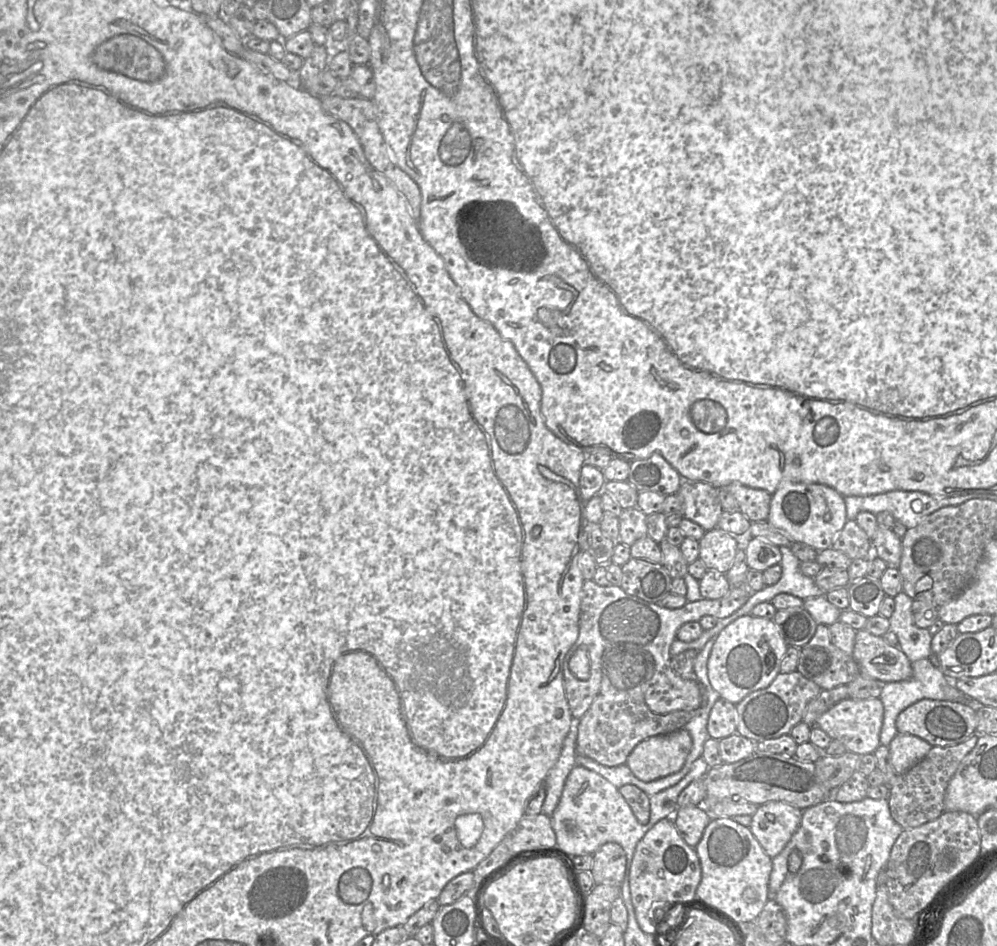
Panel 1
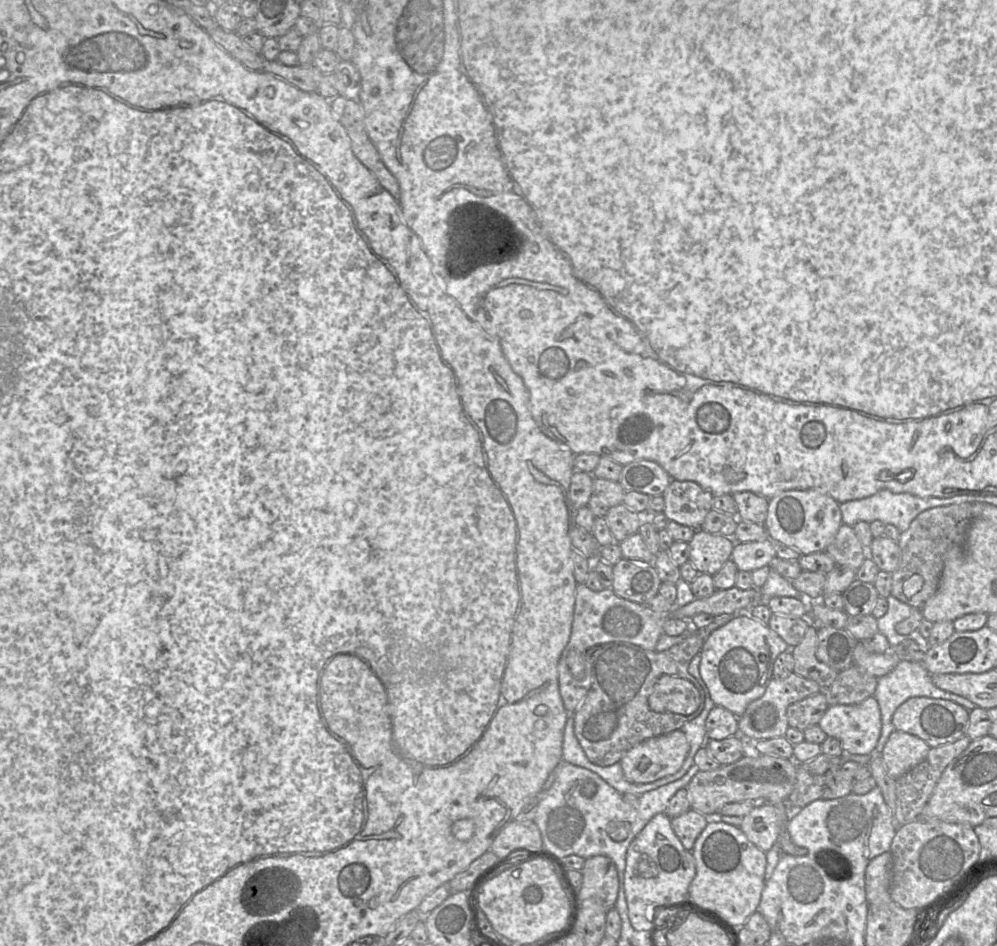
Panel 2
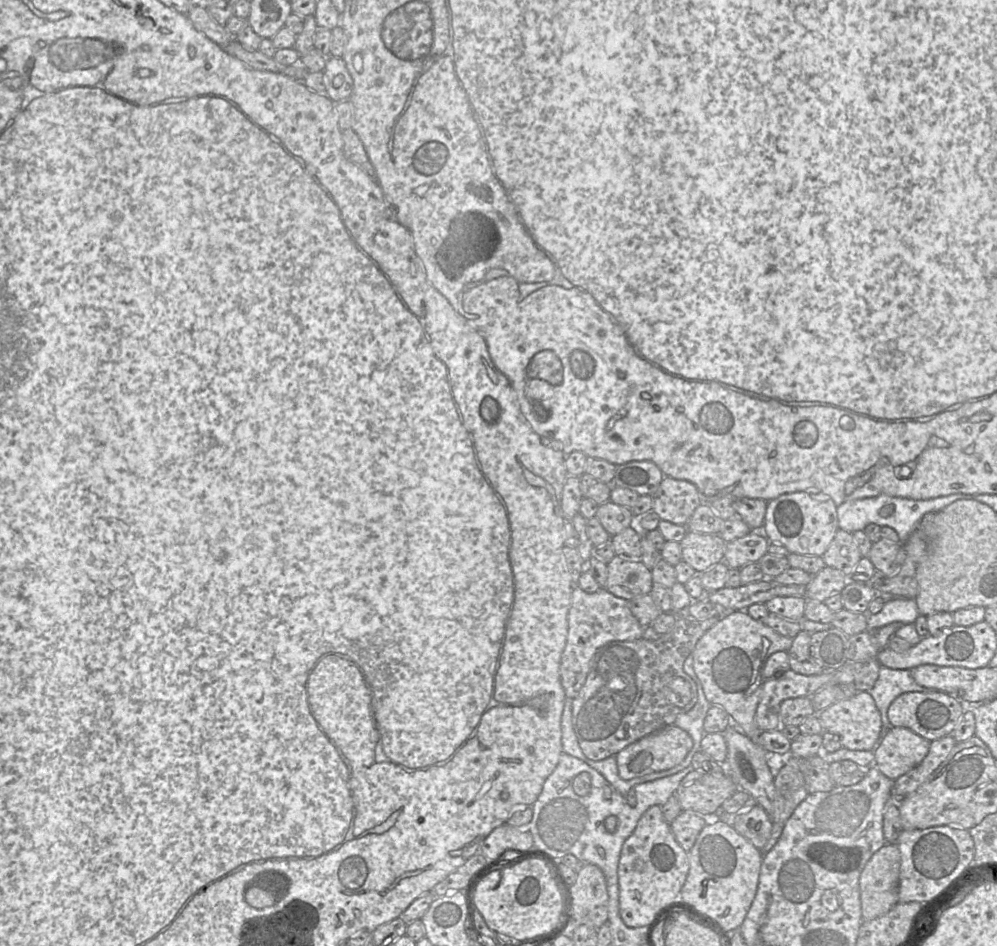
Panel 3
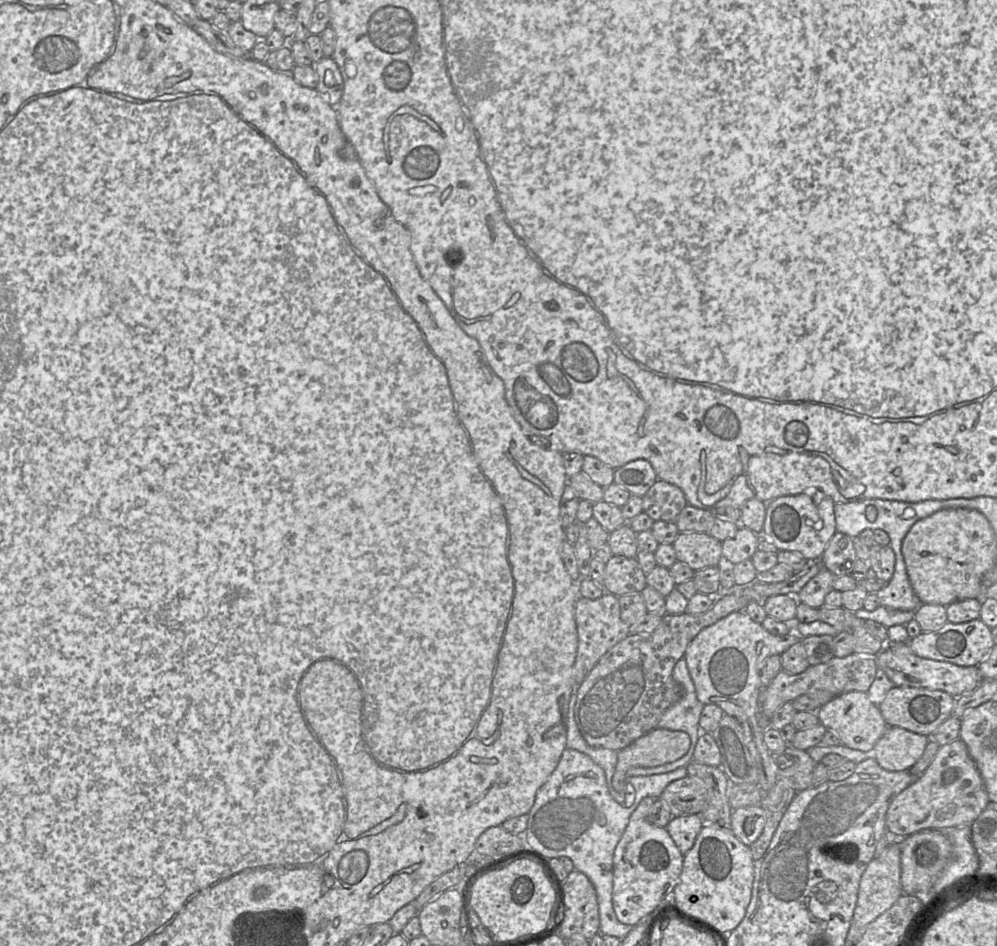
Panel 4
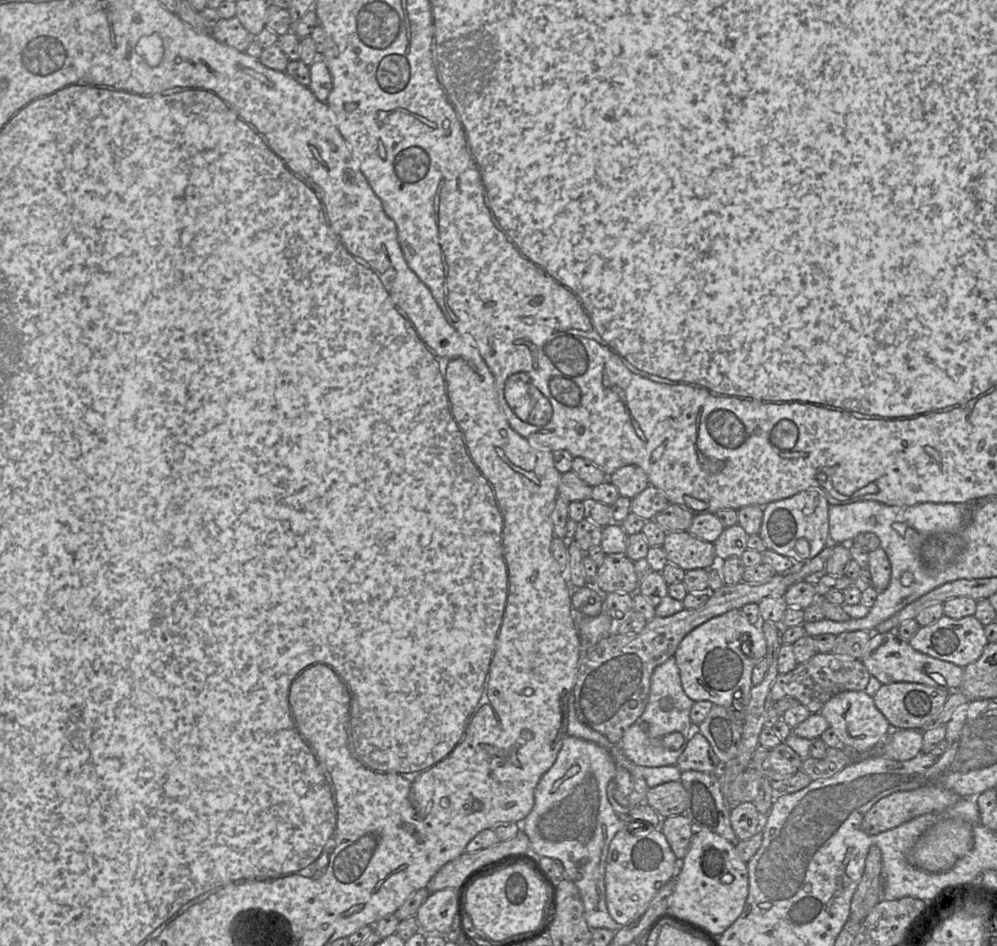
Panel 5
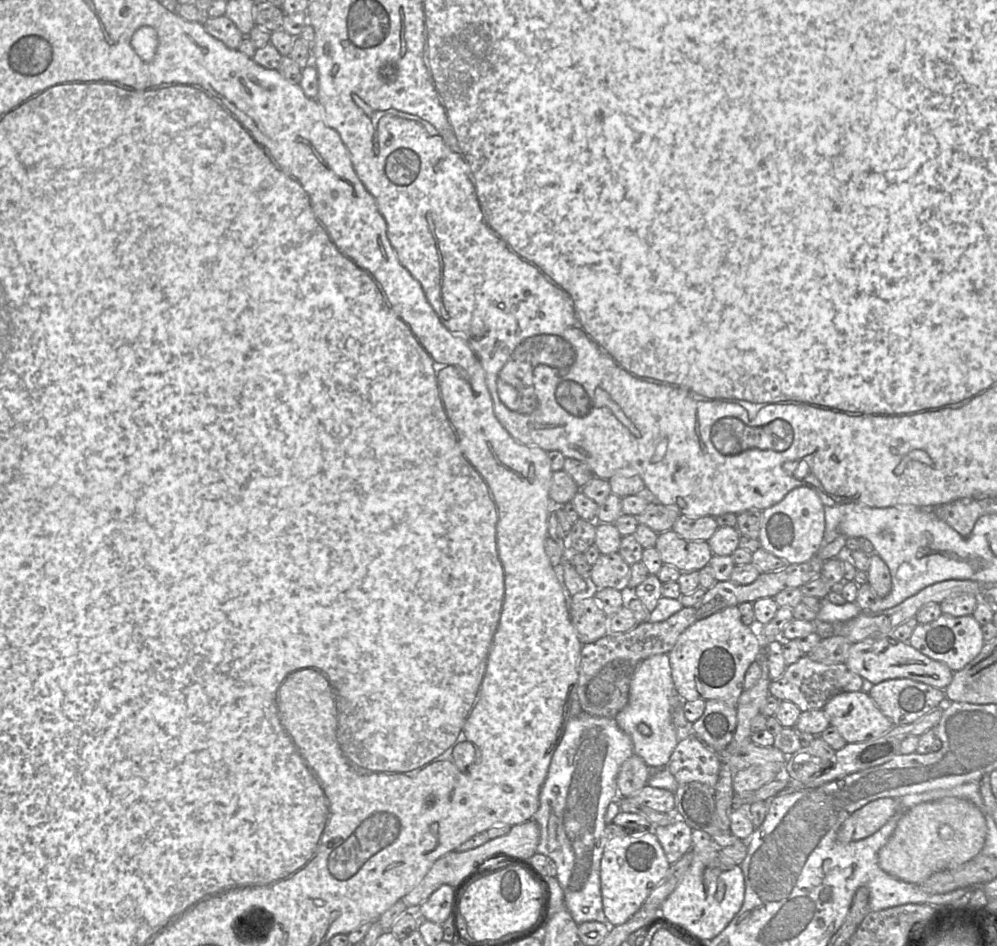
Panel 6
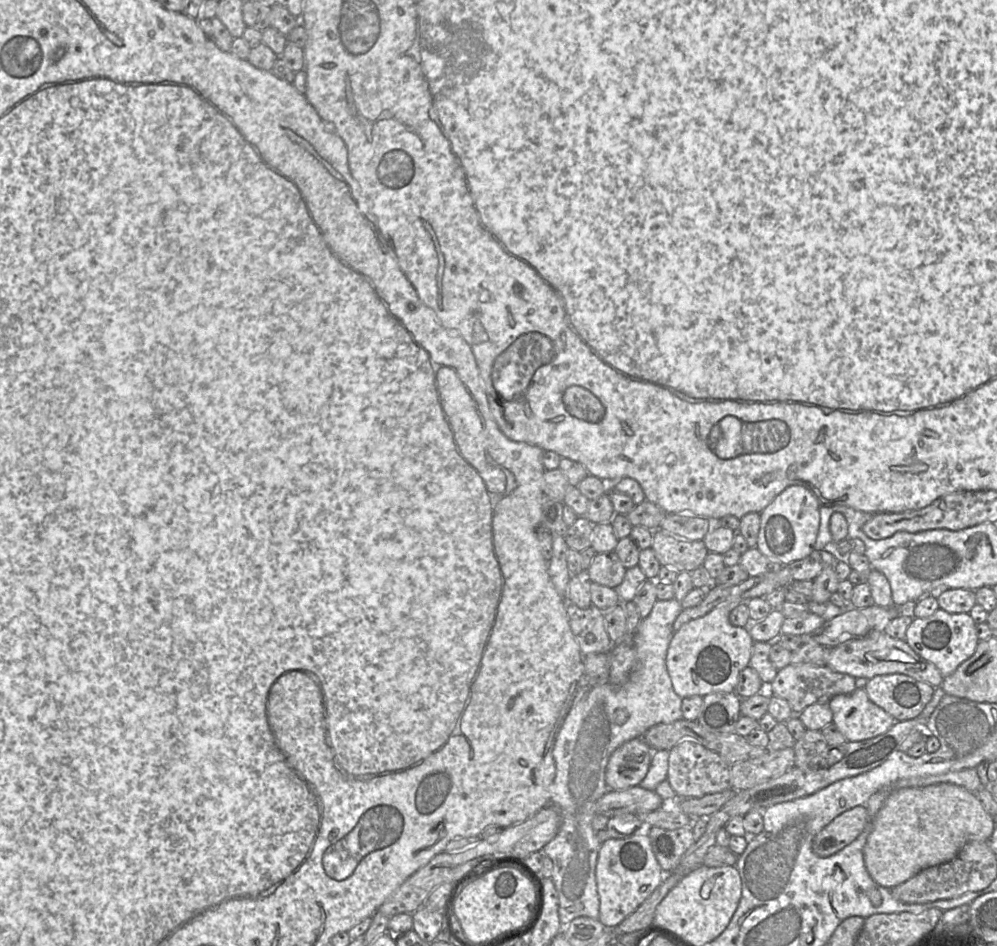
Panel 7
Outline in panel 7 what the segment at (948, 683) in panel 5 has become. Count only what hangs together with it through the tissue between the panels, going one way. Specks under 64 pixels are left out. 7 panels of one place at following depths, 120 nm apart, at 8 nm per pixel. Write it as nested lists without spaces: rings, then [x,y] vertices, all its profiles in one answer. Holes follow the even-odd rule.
[[[872,631],[864,637],[833,647],[826,665],[854,678],[871,679],[877,675],[900,673],[929,683],[934,688],[940,687],[944,679],[937,667],[916,654],[905,640],[894,639],[880,631]]]

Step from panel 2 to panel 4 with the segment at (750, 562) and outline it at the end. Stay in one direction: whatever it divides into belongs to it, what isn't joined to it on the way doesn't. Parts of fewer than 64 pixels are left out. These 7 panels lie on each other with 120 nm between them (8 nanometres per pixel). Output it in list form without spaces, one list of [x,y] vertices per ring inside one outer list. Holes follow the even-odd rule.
[[[740,525],[736,534],[725,539],[721,544],[722,562],[724,564],[737,564],[751,559],[758,550],[758,534]]]

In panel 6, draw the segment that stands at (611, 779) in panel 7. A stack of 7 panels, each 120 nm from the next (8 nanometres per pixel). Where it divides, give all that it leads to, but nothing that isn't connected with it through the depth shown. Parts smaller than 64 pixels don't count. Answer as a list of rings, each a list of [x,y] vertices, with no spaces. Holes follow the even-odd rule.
[[[633,754],[624,761],[617,775],[618,797],[636,795],[650,778],[650,768],[645,761]]]

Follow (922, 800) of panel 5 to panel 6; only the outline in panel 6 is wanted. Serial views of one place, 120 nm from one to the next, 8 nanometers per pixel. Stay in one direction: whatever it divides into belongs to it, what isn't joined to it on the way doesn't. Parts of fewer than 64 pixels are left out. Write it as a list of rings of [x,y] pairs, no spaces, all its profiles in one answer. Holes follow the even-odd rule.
[[[879,798],[853,812],[841,825],[837,840],[849,843],[869,837],[883,827],[899,810],[899,800]]]

